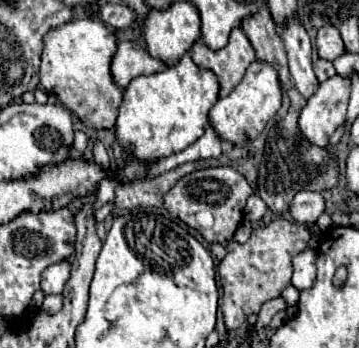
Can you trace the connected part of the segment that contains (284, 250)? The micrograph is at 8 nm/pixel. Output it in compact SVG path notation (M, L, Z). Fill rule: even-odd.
M273 219L265 227L253 229L247 243L239 245L231 241L227 245L227 255L219 263L219 277L223 285L223 317L229 331L235 331L247 323L247 317L253 313L259 313L261 305L269 299L279 297L279 293L291 285L291 259L299 251L307 247L307 241L311 239L309 229L305 225L285 221L285 219ZM227 309L235 317L227 317Z

